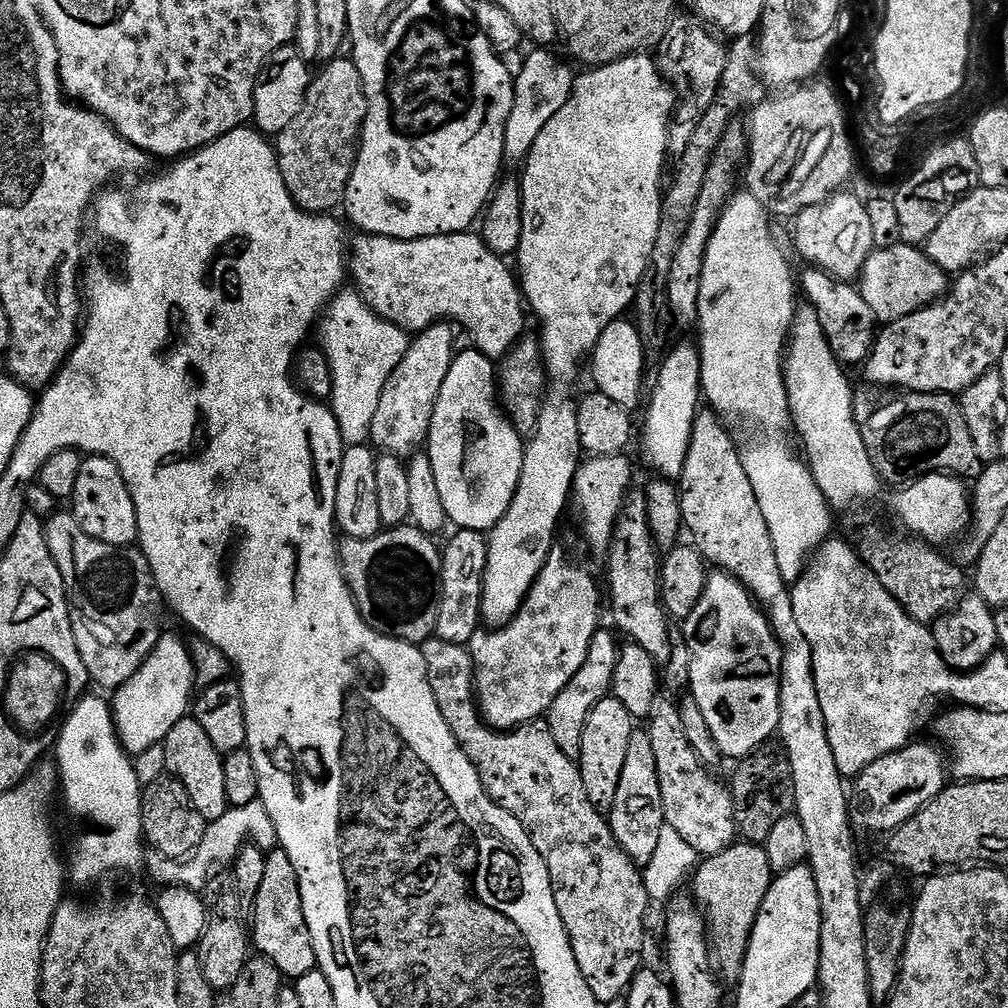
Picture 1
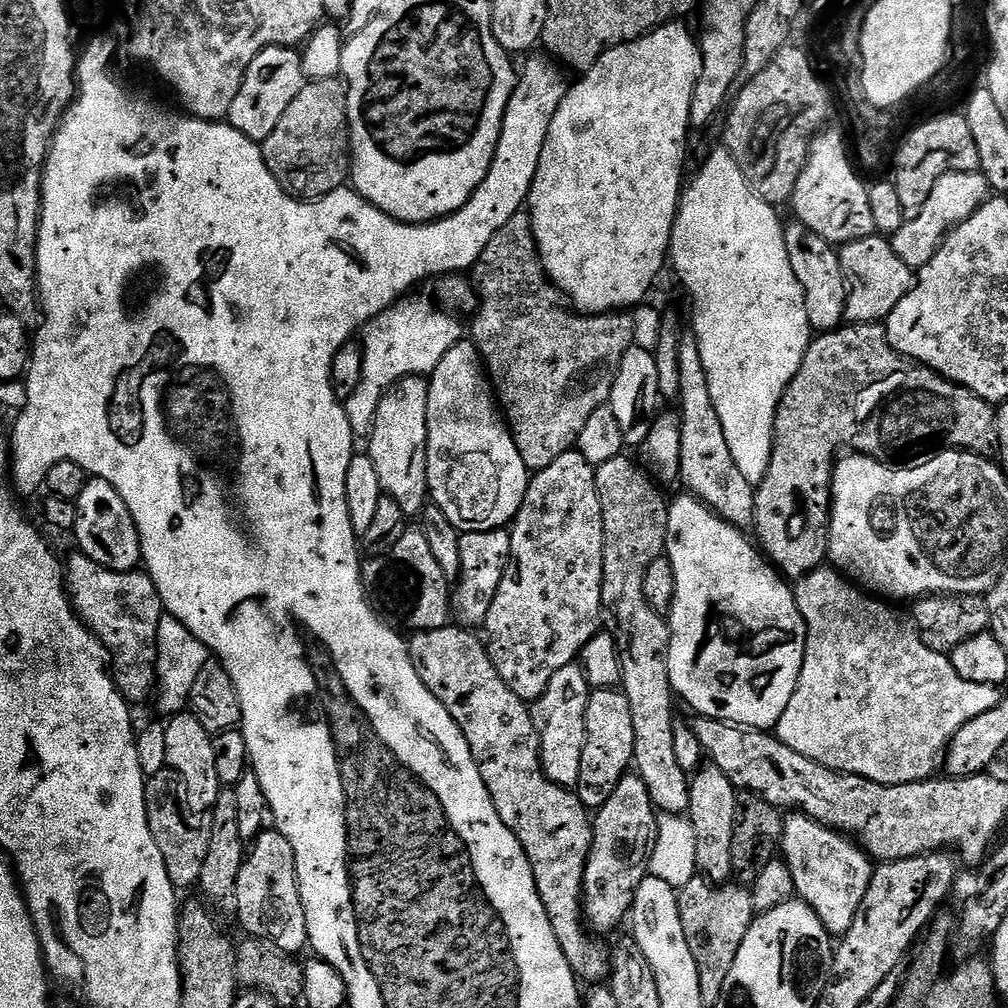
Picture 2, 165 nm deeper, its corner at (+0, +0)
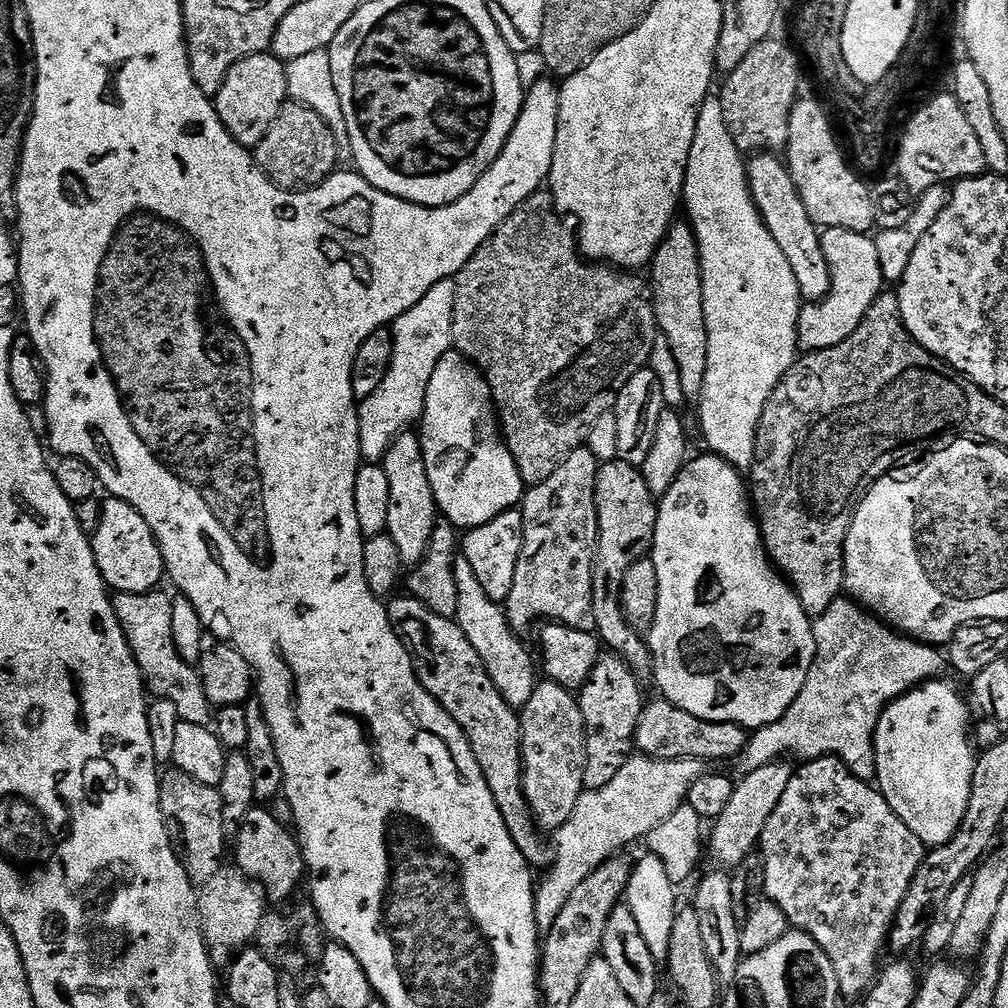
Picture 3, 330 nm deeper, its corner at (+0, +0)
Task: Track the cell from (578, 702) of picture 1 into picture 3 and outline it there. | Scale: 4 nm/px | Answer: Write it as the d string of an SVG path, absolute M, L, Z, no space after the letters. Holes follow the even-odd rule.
M544 678L537 683L534 694L530 694L530 702L526 702L519 718L520 749L524 759L524 797L532 811L533 821L545 833L552 834L564 825L566 818L570 818L578 798L586 791L586 746L580 701L577 693Z

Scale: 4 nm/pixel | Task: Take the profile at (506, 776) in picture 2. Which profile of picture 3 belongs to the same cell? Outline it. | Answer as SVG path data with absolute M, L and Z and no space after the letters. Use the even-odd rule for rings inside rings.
M408 594L404 596L393 597L386 607L394 632L412 655L412 665L420 685L464 731L464 737L490 786L490 794L494 794L494 802L506 822L506 830L510 830L510 838L514 838L514 846L518 846L529 865L547 865L550 860L549 845L548 848L544 845L545 837L538 831L524 797L524 759L520 749L517 709L511 708L506 698L502 698L482 658L478 658L478 650L470 646L470 638L462 633L455 619L434 614L421 600Z

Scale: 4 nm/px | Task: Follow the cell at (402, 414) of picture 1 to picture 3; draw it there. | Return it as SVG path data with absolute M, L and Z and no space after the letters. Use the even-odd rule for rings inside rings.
M409 430L401 434L384 456L382 467L390 481L390 518L387 535L392 537L404 566L415 566L424 561L432 546L438 509L430 478L426 474L426 458L422 454L419 435Z

